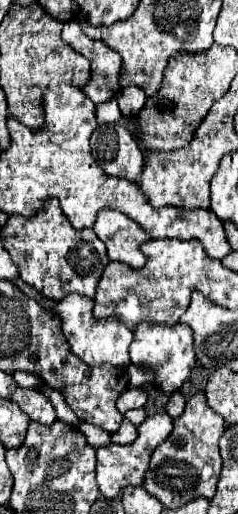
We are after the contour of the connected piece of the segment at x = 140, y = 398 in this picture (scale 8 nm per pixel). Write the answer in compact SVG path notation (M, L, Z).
M130 386L124 394L120 394L120 398L118 398L118 402L116 402L118 412L124 414L124 412L128 412L128 410L132 410L132 408L142 408L142 406L146 404L146 398L148 398L146 390L140 390L140 388Z

